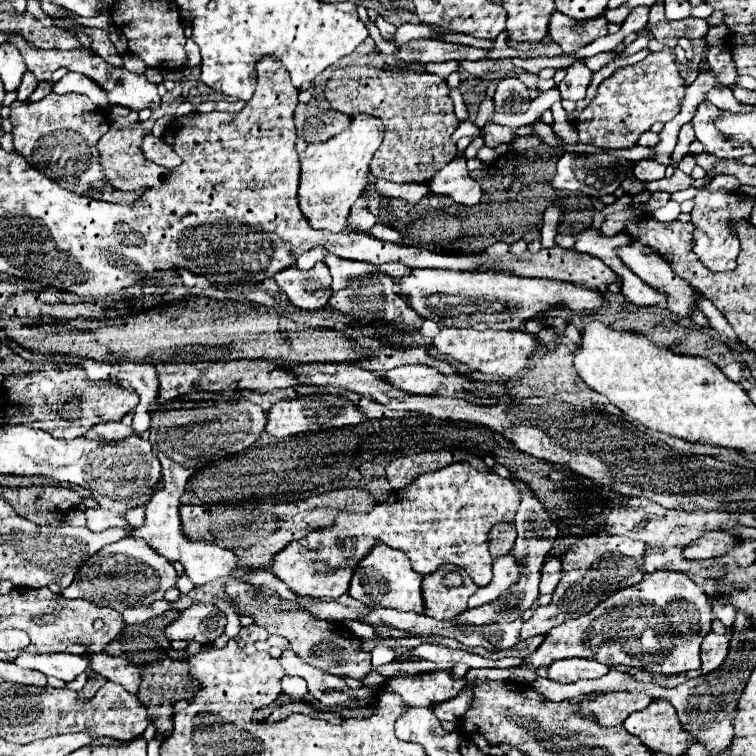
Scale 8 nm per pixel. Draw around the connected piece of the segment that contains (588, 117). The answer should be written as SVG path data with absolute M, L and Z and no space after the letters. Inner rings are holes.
M670 51L650 53L648 61L616 69L614 75L600 83L596 97L580 113L576 123L578 139L604 149L632 147L656 121L670 121L678 113L684 99L684 87L676 57Z

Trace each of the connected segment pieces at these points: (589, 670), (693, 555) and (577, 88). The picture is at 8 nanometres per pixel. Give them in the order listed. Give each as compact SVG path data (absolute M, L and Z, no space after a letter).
M562 659L562 661L554 661L554 665L548 667L546 679L558 683L574 683L578 679L598 679L608 671L610 667L594 659Z
M706 531L694 543L684 547L682 557L690 561L716 559L716 557L722 557L734 545L738 545L738 541L728 531Z
M574 63L572 67L568 67L566 77L558 85L562 99L568 99L568 101L584 99L590 79L592 79L592 71L584 63Z

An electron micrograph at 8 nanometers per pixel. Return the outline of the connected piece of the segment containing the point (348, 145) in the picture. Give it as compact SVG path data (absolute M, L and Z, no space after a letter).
M372 115L352 117L350 127L326 143L308 145L300 153L302 173L298 187L298 205L302 215L308 219L312 229L326 229L340 233L346 229L346 219L350 207L360 197L366 185L366 173L370 171L370 161L384 137L382 121Z

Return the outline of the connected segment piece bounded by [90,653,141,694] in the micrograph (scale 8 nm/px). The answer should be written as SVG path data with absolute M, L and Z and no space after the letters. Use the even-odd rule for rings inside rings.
M94 653L94 655L90 655L90 661L92 661L92 669L102 673L108 681L120 683L132 694L138 692L141 675L138 667L130 659L108 657L108 655L100 657L100 653Z

